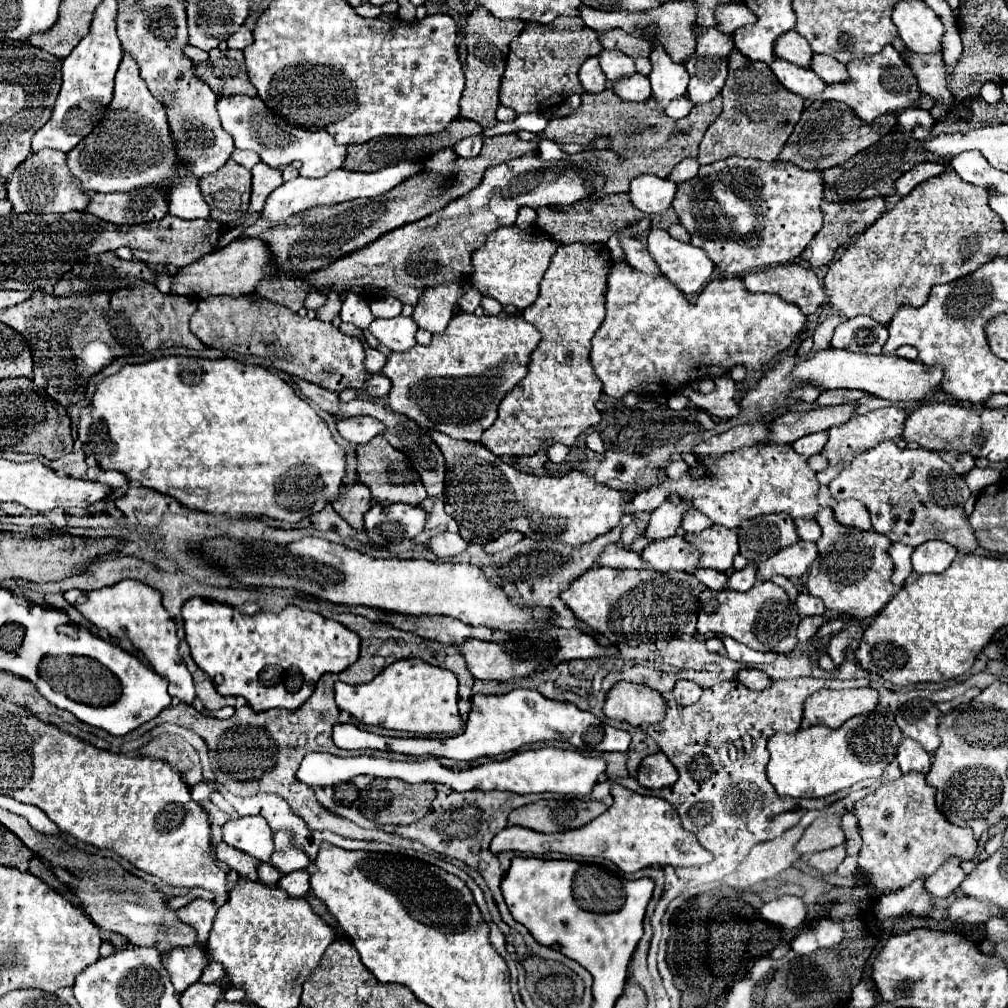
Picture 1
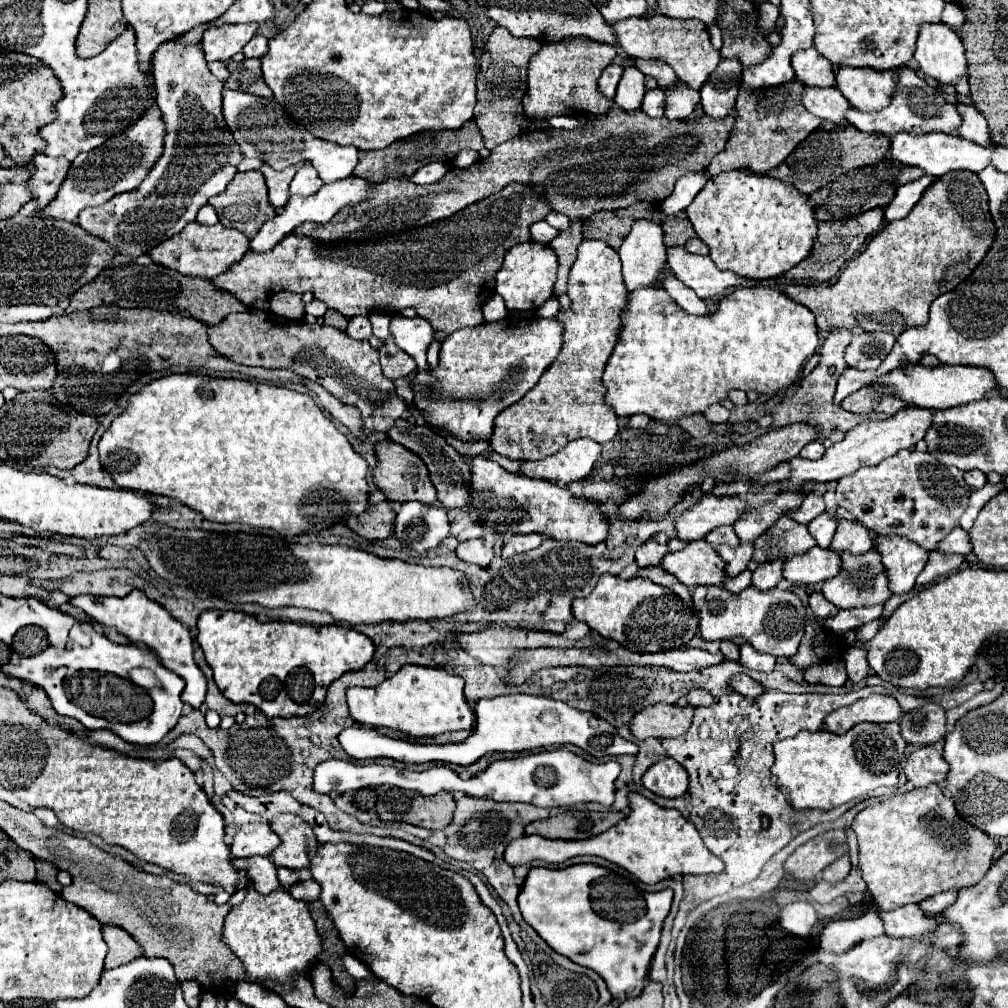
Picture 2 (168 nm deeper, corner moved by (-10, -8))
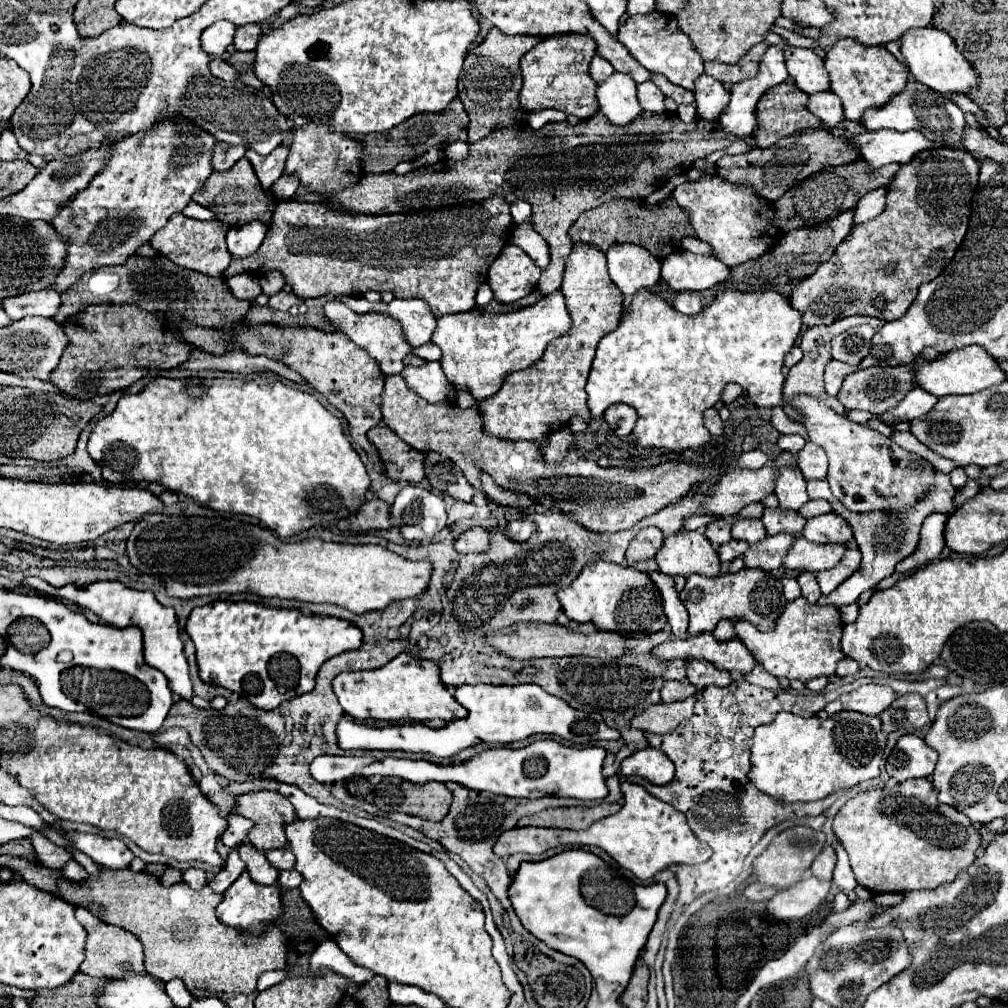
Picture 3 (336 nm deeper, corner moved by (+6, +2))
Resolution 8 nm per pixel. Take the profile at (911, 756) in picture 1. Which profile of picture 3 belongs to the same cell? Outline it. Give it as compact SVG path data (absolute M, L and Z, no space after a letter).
M902 735L888 755L886 771L896 781L916 779L916 777L932 777L936 767L938 753L926 745L926 741L918 735Z

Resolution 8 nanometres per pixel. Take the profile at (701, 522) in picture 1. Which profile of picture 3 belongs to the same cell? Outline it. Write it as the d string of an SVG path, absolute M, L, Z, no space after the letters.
M718 519L706 527L706 537L712 541L712 545L720 547L732 539L730 531L732 531L732 521L730 519Z

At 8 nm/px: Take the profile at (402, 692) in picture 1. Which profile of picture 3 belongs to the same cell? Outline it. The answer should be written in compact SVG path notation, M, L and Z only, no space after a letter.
M400 653L390 663L374 671L354 671L340 673L334 679L334 693L346 715L354 719L376 719L376 721L452 721L464 719L468 711L448 693L444 683L440 681L440 669L434 661L416 659L412 655Z

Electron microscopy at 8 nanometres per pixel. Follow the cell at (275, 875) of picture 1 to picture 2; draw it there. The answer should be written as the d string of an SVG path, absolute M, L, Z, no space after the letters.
M278 867L278 881L280 881L282 889L288 891L292 887L292 883L300 881L300 875L298 875L298 871L290 871L286 867Z

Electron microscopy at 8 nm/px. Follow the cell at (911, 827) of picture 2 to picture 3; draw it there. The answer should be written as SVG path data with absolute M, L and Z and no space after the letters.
M916 779L916 781L904 781L904 783L896 783L892 787L884 787L884 789L876 789L876 791L868 791L868 793L858 793L856 797L852 797L840 811L838 815L834 817L834 833L836 837L842 841L844 849L848 851L850 855L850 865L852 865L852 871L856 875L856 881L858 885L862 887L868 887L872 893L904 893L908 889L936 889L938 885L946 883L946 881L952 881L956 877L958 871L964 871L968 869L974 859L976 859L976 853L980 849L980 833L978 829L972 825L972 821L964 815L964 813L958 813L954 807L950 805L942 805L938 799L936 799L936 791L932 787L932 783L928 779Z

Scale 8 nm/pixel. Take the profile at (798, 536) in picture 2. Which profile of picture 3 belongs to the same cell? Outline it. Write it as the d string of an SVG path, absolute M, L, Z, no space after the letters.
M764 509L762 523L766 525L768 535L778 535L778 533L794 533L798 535L806 523L806 519L798 511L788 511L788 509Z

